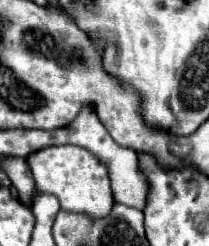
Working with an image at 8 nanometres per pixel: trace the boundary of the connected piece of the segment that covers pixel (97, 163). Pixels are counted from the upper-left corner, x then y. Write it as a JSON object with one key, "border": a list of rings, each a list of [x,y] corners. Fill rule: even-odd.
{"border":[[[57,145],[57,147],[45,147],[37,153],[33,153],[33,159],[27,159],[35,191],[33,197],[39,193],[55,195],[61,203],[63,211],[69,213],[85,213],[91,219],[107,217],[115,205],[115,197],[109,183],[109,173],[104,163],[95,155],[91,155],[87,149],[71,147],[71,145]]]}

